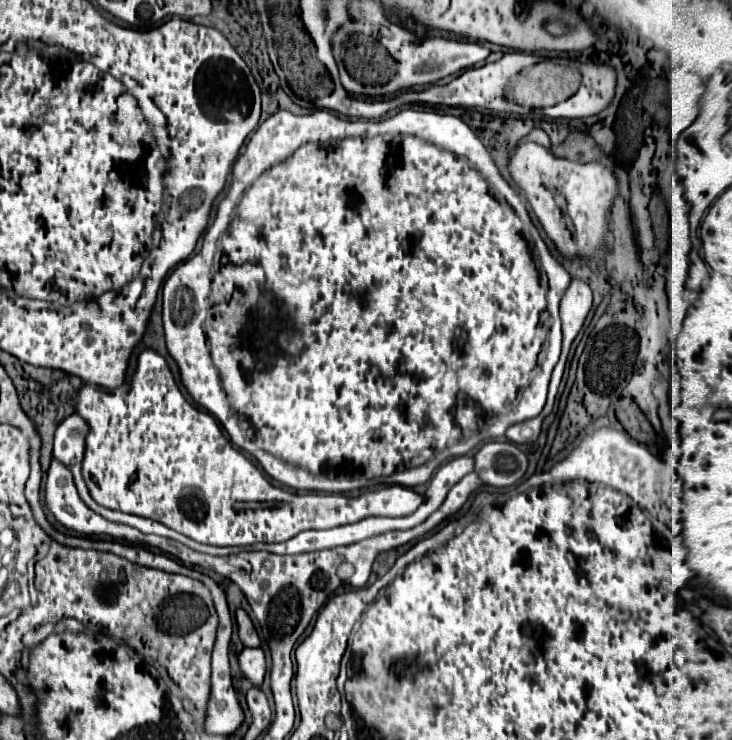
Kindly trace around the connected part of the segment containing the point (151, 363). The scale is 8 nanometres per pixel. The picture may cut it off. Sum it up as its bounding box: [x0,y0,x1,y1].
[76,350,424,546]

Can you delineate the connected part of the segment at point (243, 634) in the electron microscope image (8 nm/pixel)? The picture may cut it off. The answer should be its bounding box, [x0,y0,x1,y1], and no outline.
[236,610,260,646]

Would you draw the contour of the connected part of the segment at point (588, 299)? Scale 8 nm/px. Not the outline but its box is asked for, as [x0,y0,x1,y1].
[554,278,592,374]

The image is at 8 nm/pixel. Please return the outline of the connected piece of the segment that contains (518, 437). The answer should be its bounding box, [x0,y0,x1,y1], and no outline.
[506,416,542,444]

